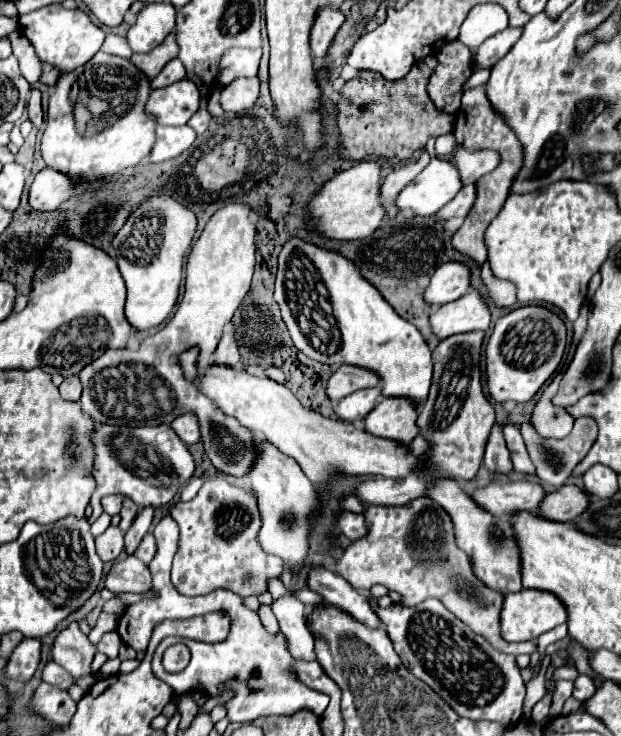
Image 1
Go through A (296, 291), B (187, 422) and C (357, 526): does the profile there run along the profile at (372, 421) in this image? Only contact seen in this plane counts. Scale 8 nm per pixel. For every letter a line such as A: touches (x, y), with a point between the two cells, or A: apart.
A: touches (403, 396)
B: apart
C: apart

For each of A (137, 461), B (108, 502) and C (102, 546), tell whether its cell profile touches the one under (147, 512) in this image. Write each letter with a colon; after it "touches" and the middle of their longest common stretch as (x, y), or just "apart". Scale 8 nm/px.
A: touches (147, 505)
B: apart
C: touches (124, 540)

